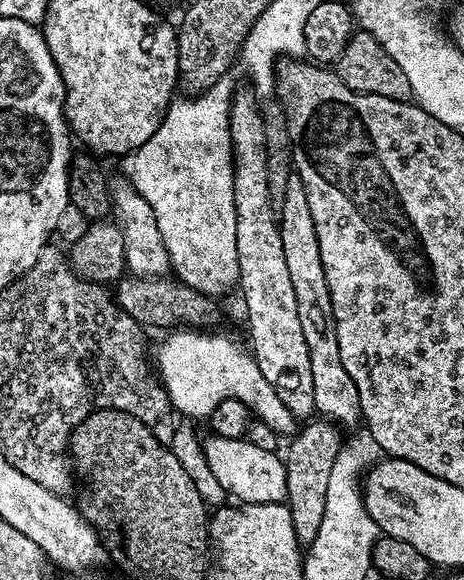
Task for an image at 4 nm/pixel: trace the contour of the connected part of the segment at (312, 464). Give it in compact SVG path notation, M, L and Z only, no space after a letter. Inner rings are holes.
M314 419L307 422L302 431L293 436L294 440L288 453L284 455L286 462L286 504L291 512L297 539L301 546L308 547L315 541L316 532L324 517L325 496L328 493L329 476L332 475L336 455L344 444L340 437L339 426L325 419Z

